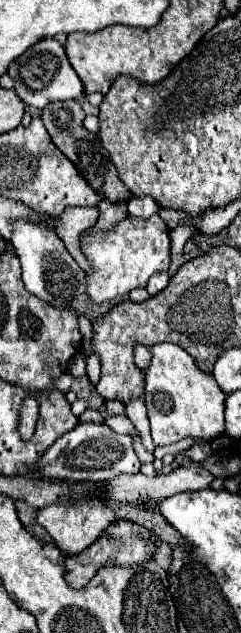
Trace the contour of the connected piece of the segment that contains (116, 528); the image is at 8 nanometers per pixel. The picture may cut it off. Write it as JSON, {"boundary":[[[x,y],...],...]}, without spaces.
{"boundary":[[[119,520],[115,524],[111,524],[103,536],[91,544],[87,550],[83,550],[81,554],[75,554],[75,556],[69,556],[67,562],[65,562],[65,568],[67,568],[67,582],[73,586],[73,588],[83,588],[93,576],[95,572],[105,566],[105,564],[123,564],[123,566],[133,566],[133,564],[141,564],[145,560],[151,558],[153,554],[153,542],[151,542],[151,534],[145,526],[141,524],[135,524],[135,522],[129,522],[129,520]]]}

